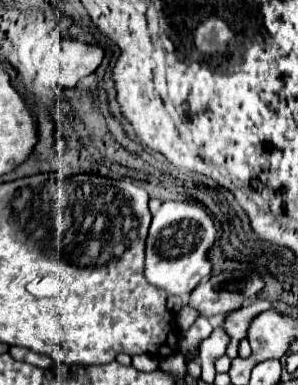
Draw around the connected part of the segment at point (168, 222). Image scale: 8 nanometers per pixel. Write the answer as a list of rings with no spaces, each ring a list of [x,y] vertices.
[[[163,202],[153,214],[147,246],[145,246],[145,278],[149,284],[165,290],[167,294],[187,296],[201,278],[211,272],[207,258],[209,248],[215,242],[215,224],[211,216],[199,204],[189,202]]]

